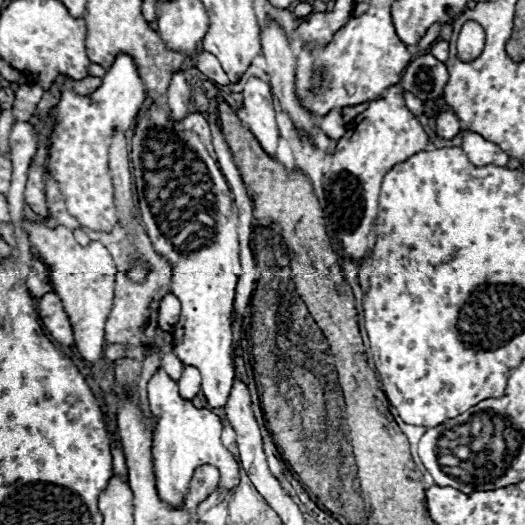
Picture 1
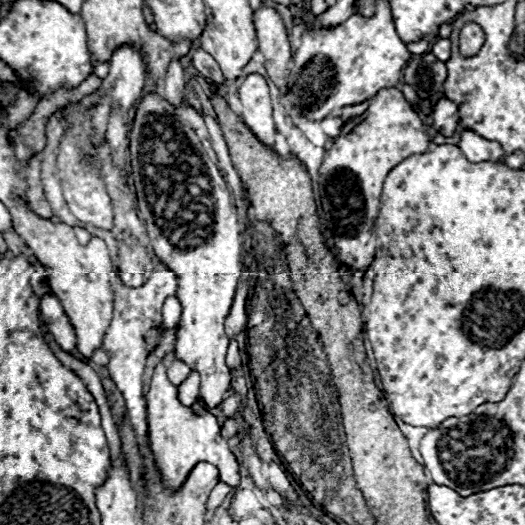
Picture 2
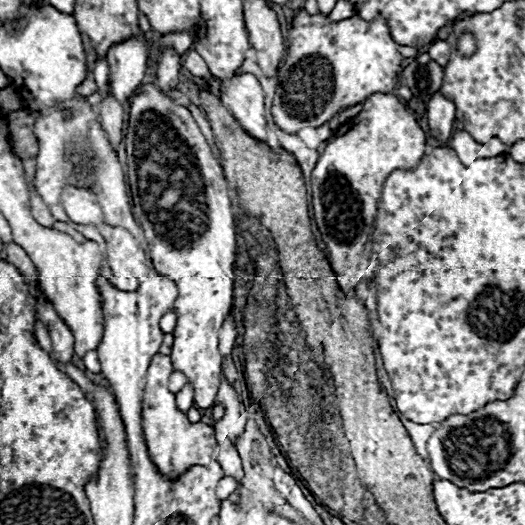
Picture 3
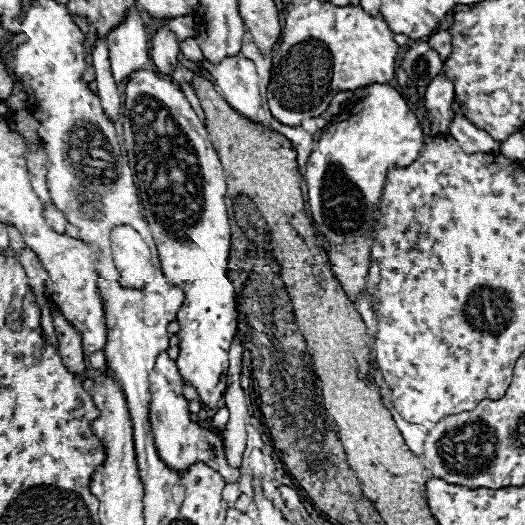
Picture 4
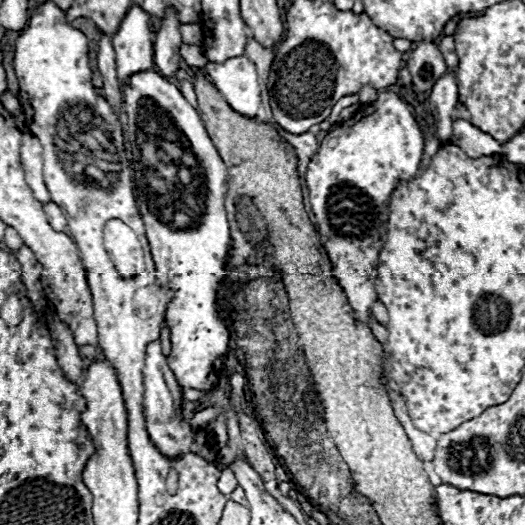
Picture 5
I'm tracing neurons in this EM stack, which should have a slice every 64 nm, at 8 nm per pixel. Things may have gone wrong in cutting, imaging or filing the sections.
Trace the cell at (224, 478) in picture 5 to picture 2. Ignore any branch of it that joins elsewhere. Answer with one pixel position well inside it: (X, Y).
(218, 495)

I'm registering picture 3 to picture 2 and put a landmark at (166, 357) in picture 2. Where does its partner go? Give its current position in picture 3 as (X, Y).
(162, 361)

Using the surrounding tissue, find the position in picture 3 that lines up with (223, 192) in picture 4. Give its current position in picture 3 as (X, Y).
(224, 202)

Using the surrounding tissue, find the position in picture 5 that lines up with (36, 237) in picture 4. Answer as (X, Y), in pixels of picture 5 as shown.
(31, 231)

